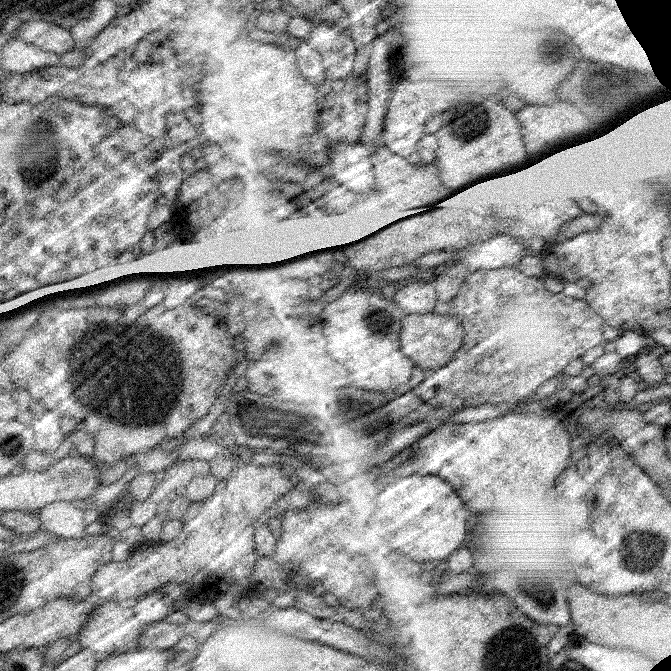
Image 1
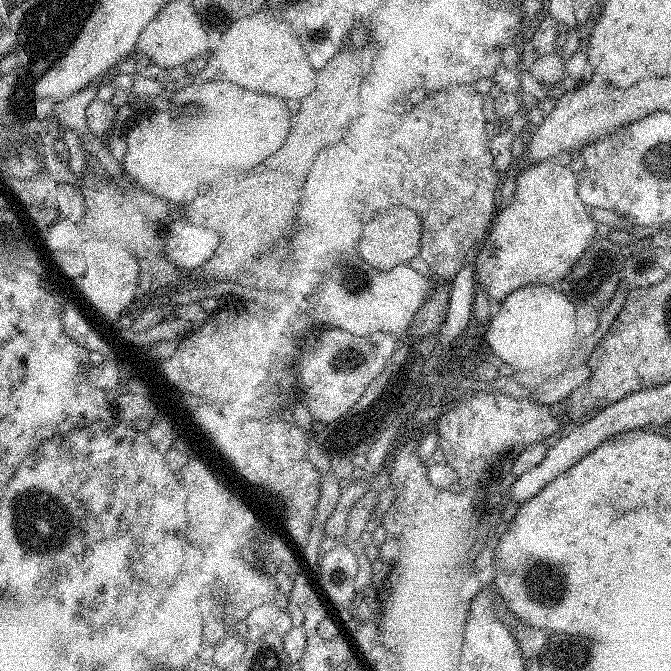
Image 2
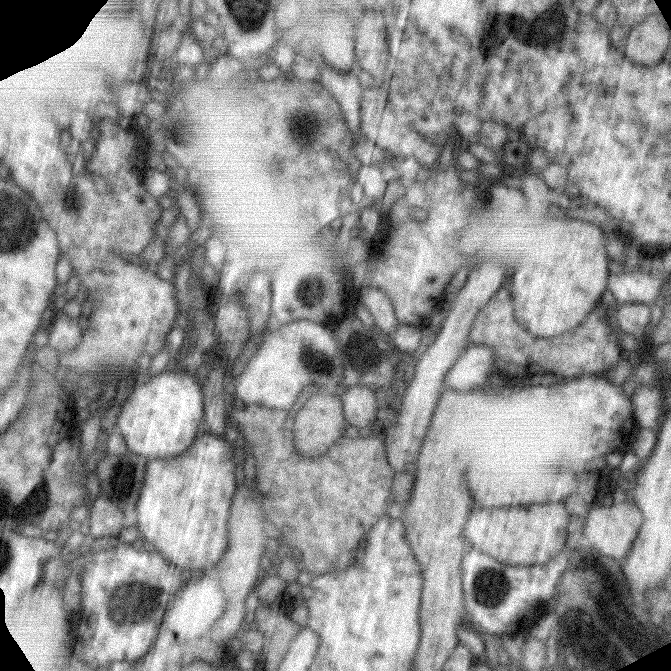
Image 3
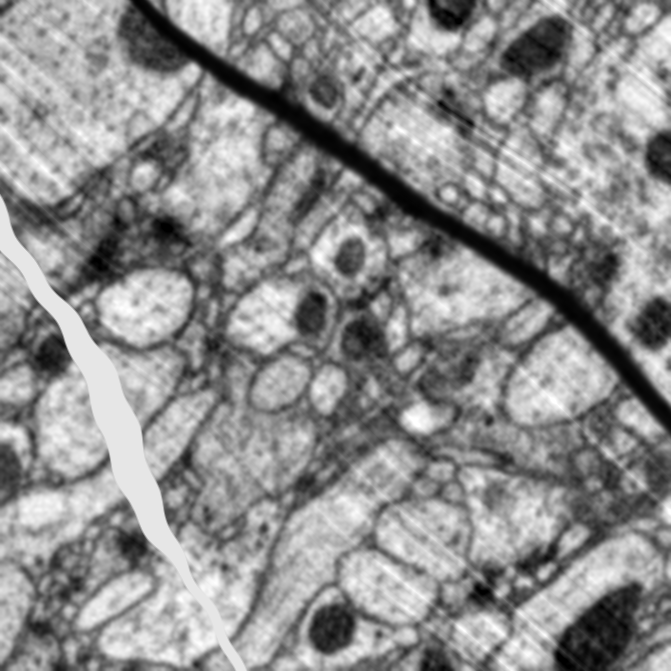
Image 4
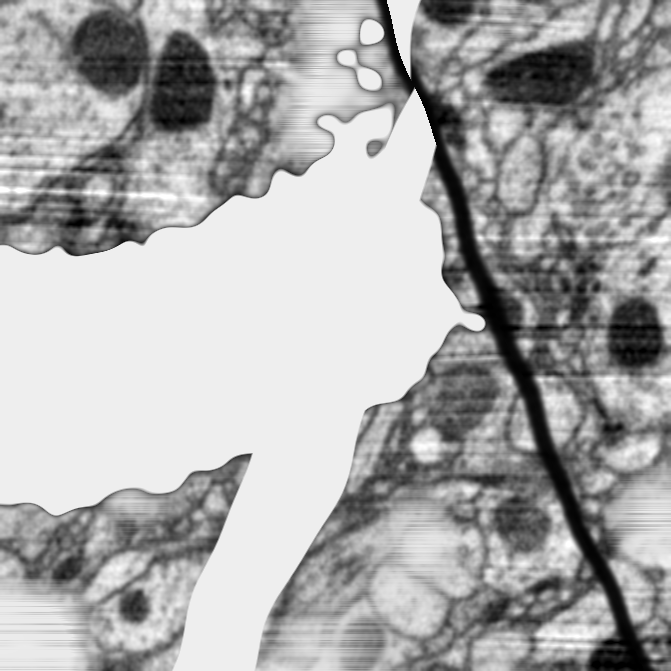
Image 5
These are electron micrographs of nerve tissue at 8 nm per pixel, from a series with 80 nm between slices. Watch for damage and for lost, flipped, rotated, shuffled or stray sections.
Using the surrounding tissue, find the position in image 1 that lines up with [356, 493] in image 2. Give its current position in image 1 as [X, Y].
[204, 458]

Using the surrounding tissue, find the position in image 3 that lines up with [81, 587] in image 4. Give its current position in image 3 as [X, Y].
[267, 656]

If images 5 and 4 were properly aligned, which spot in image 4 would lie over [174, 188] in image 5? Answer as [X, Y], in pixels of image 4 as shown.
[214, 171]

